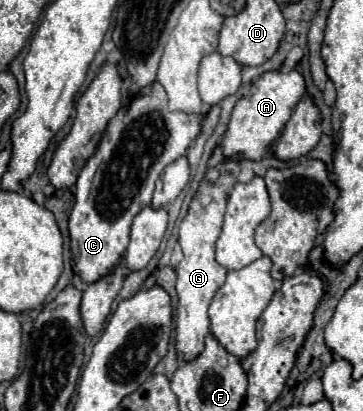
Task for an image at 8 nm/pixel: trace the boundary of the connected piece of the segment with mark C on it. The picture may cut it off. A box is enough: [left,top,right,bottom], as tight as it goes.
[69,82,201,284]

